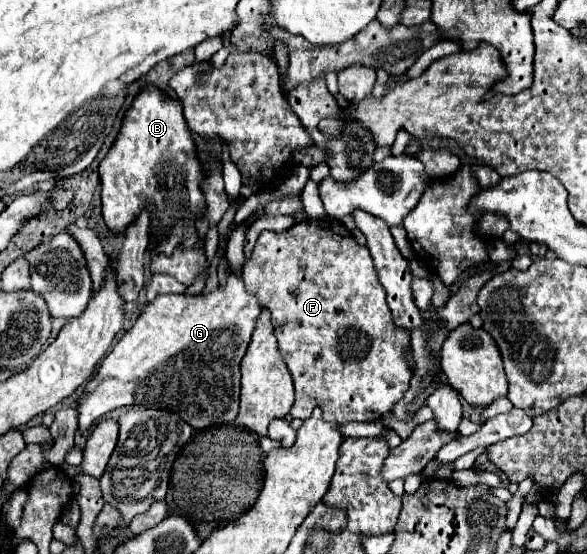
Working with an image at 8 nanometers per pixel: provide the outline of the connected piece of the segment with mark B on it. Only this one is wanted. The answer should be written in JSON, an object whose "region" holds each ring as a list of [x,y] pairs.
{"region":[[[153,84],[141,88],[121,122],[111,150],[99,164],[99,176],[103,218],[111,230],[123,232],[147,208],[153,214],[151,230],[157,228],[159,234],[167,234],[161,252],[171,254],[177,244],[195,246],[197,230],[193,218],[205,206],[199,190],[201,166],[195,158],[195,144],[187,132],[183,106],[177,98],[167,96]]]}

